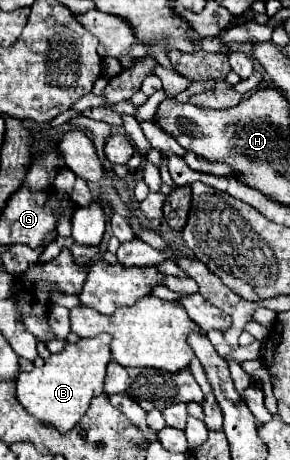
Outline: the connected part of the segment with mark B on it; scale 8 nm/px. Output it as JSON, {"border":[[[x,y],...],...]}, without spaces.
{"border":[[[101,333],[91,339],[79,339],[77,343],[67,343],[61,353],[45,359],[43,367],[35,367],[31,373],[17,375],[17,401],[27,413],[45,425],[53,425],[59,433],[67,433],[85,415],[93,397],[103,393],[105,367],[111,361],[109,353],[109,333]]]}

